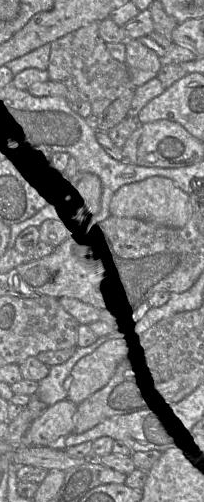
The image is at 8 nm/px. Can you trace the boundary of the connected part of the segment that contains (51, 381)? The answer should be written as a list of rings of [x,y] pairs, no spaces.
[[[108,334],[97,339],[93,344],[87,347],[76,348],[75,353],[63,364],[49,366],[49,374],[39,382],[39,389],[36,395],[46,403],[52,406],[59,401],[67,399],[68,378],[74,365],[84,356],[91,354],[97,349],[101,342],[108,340]]]

